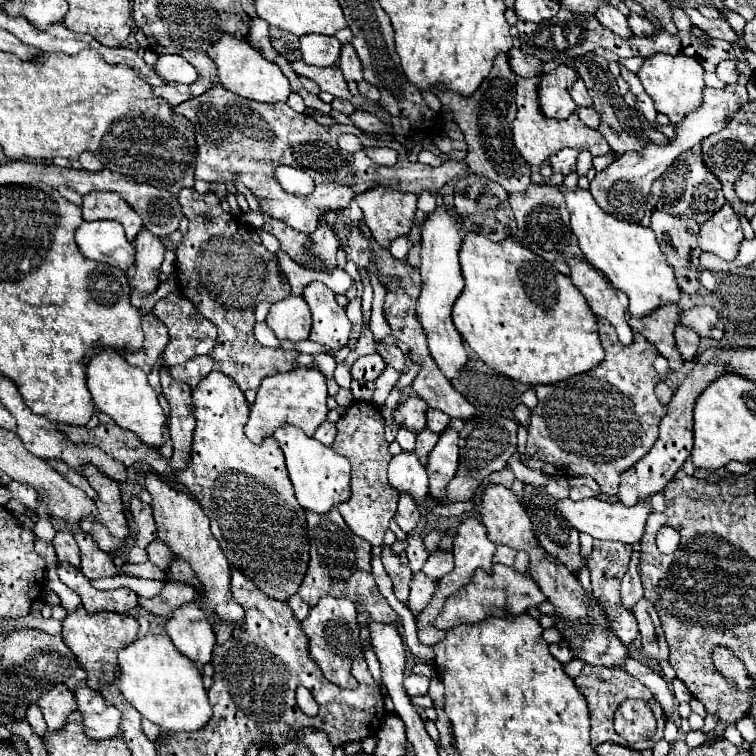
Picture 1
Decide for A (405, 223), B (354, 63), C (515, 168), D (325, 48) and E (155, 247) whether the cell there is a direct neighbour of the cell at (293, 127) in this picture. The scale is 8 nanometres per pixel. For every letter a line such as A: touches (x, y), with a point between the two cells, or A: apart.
A: touches (390, 189)
B: apart
C: touches (466, 165)
D: apart
E: apart

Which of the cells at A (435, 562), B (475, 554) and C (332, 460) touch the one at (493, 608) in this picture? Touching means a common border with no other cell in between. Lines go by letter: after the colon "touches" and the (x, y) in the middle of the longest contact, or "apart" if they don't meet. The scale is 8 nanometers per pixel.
A: apart
B: touches (461, 587)
C: apart

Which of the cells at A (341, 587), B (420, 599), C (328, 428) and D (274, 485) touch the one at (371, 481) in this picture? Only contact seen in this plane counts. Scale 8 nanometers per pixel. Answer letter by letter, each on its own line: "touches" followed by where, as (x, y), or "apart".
A: touches (350, 528)
B: apart
C: touches (335, 435)
D: apart

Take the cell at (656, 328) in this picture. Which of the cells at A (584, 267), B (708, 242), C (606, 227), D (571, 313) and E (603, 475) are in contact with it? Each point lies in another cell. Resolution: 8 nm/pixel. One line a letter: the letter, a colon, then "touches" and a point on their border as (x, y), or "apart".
A: touches (627, 321)
B: apart
C: touches (651, 311)
D: apart
E: touches (647, 340)

